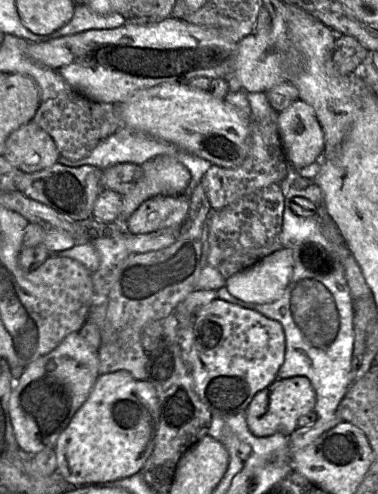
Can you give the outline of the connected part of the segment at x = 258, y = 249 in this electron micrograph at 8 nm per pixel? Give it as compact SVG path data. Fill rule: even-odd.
M272 183L215 210L208 219L207 262L227 280L282 247L285 197L280 183Z

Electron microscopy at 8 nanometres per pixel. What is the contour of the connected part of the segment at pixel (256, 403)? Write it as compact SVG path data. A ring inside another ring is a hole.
M306 376L279 378L258 391L249 402L245 417L250 432L259 437L276 433L288 436L298 427L298 419L310 411L314 411L316 393Z

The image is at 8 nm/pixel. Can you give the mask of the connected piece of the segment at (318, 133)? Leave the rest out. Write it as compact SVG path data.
M295 100L278 112L277 124L290 168L299 171L323 157L325 136L310 104Z

